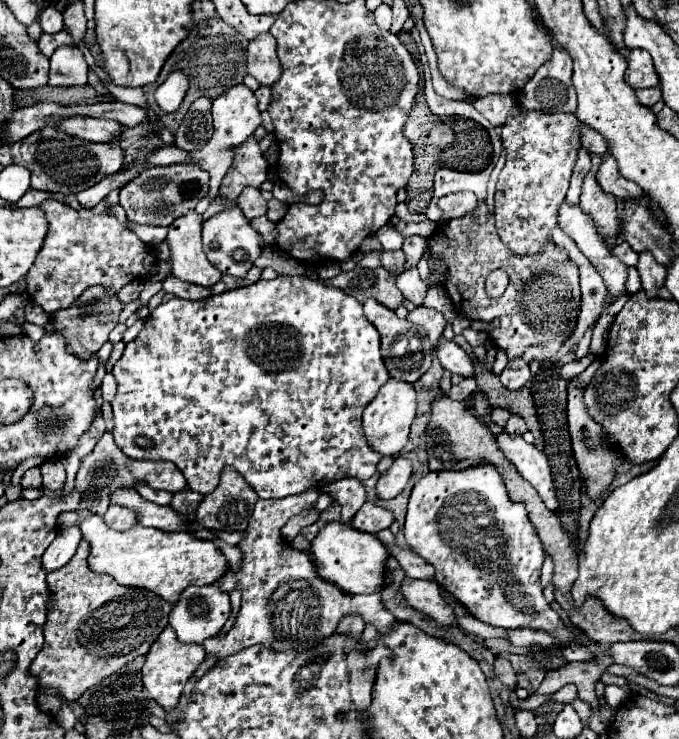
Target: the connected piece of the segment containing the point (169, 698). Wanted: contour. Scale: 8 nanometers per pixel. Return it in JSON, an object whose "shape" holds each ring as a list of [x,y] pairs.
{"shape":[[[167,626],[147,652],[147,660],[143,664],[143,686],[149,692],[149,696],[165,712],[169,712],[179,704],[179,698],[185,690],[187,680],[191,678],[191,674],[199,668],[199,664],[203,660],[205,660],[205,648],[201,644],[183,644],[183,642],[179,642],[177,636],[175,636],[175,630],[171,626]]]}

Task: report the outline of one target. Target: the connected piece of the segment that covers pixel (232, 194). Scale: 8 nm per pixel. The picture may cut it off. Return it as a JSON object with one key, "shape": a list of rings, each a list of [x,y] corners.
{"shape":[[[251,136],[245,144],[235,148],[235,160],[221,182],[219,196],[225,198],[231,206],[237,204],[237,198],[245,186],[259,188],[267,180],[267,162],[257,140]]]}

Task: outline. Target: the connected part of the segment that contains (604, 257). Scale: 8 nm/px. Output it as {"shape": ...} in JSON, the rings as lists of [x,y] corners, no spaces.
{"shape":[[[567,200],[561,204],[561,208],[559,208],[559,226],[561,226],[561,230],[567,234],[567,236],[571,236],[573,240],[575,240],[575,244],[579,246],[579,250],[589,258],[589,262],[595,266],[595,270],[601,274],[601,278],[603,278],[603,282],[605,282],[605,286],[607,286],[607,292],[609,292],[609,296],[613,298],[613,300],[617,300],[617,298],[621,298],[621,296],[625,296],[627,294],[627,264],[623,264],[619,258],[615,258],[613,254],[611,254],[611,250],[607,248],[607,244],[601,240],[601,236],[599,236],[599,232],[597,232],[597,228],[595,228],[595,222],[591,220],[591,216],[587,214],[587,212],[583,212],[581,208],[579,208],[579,204],[569,204]]]}

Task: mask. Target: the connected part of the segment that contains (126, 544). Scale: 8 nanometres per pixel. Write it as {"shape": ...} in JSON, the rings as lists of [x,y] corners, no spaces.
{"shape":[[[97,514],[87,516],[79,528],[83,538],[91,544],[89,568],[93,572],[109,574],[123,586],[147,588],[171,604],[179,602],[183,588],[189,584],[215,584],[215,580],[229,568],[227,558],[213,542],[199,540],[185,530],[163,532],[135,524],[125,532],[117,532]]]}

